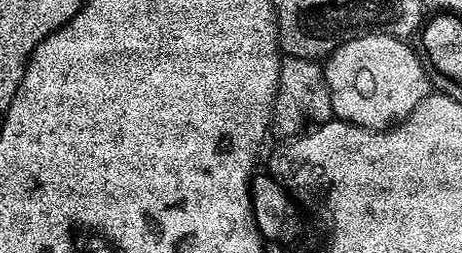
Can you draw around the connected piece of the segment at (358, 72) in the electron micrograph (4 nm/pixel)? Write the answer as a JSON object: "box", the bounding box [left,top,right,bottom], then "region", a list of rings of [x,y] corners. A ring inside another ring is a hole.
{"box":[325,33,432,131],"region":[[[368,33],[360,35],[358,39],[351,39],[348,43],[342,43],[337,50],[332,51],[325,63],[332,116],[342,119],[344,123],[368,127],[370,131],[386,131],[388,127],[407,119],[432,90],[422,58],[414,50],[411,52],[407,45],[404,40],[397,39],[390,33]]]}

